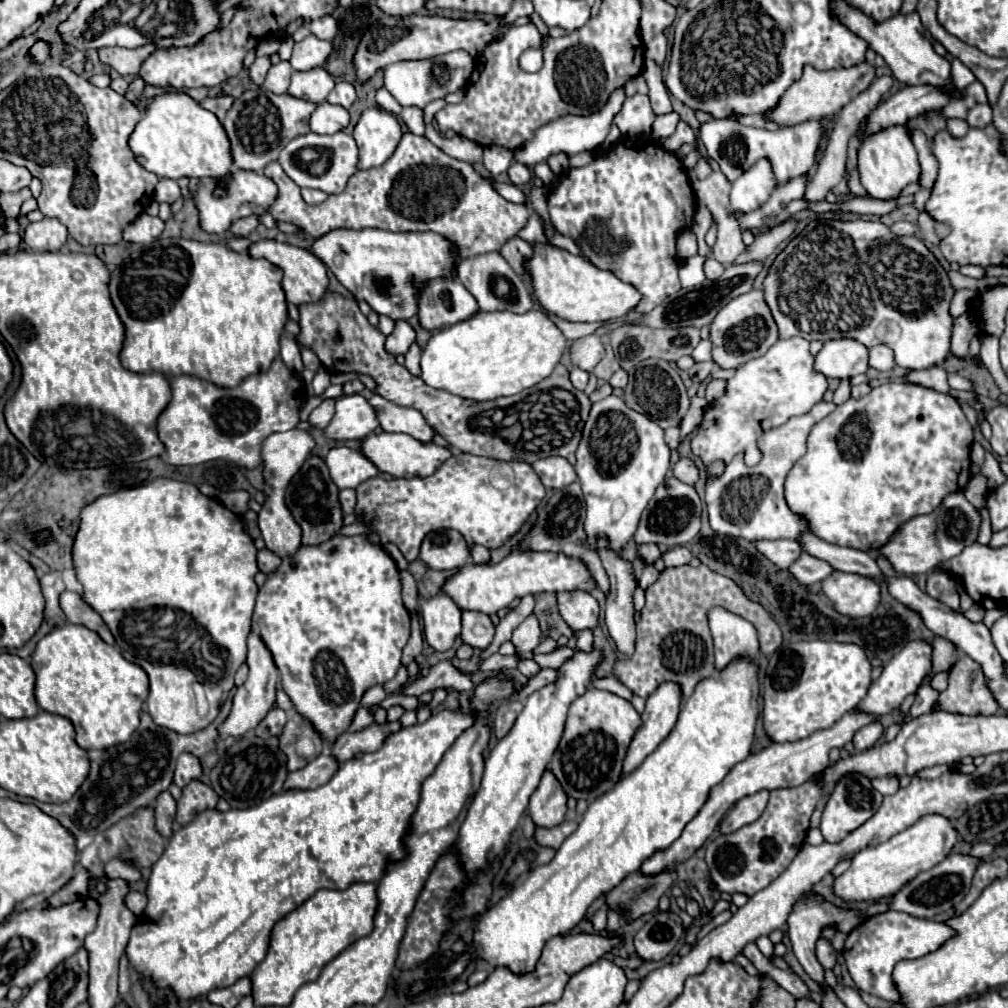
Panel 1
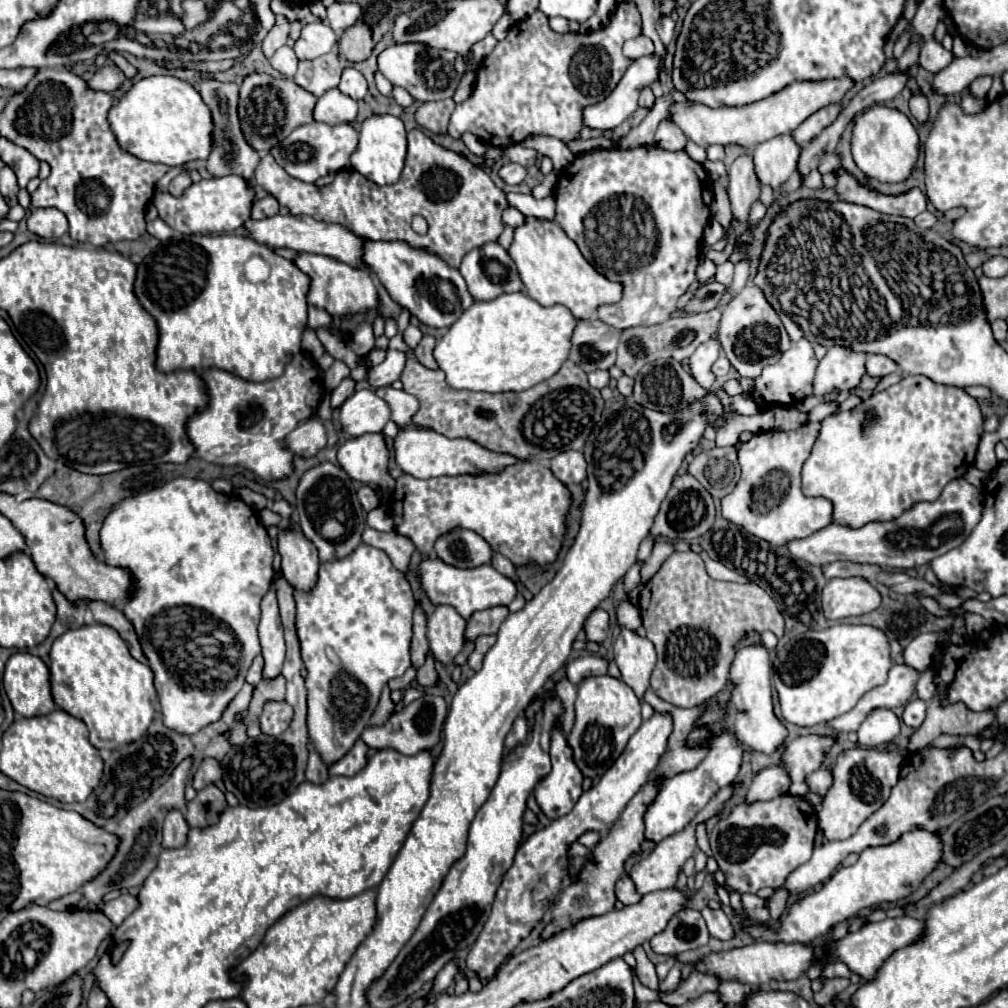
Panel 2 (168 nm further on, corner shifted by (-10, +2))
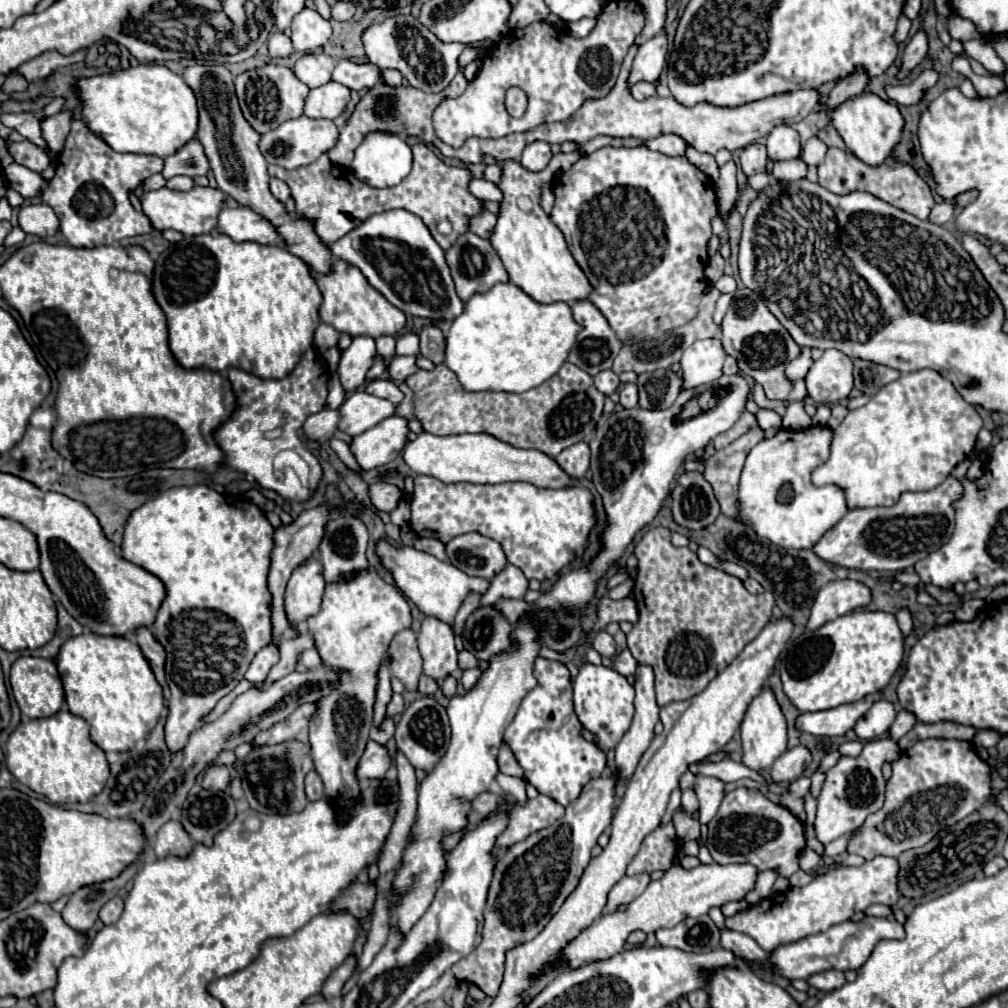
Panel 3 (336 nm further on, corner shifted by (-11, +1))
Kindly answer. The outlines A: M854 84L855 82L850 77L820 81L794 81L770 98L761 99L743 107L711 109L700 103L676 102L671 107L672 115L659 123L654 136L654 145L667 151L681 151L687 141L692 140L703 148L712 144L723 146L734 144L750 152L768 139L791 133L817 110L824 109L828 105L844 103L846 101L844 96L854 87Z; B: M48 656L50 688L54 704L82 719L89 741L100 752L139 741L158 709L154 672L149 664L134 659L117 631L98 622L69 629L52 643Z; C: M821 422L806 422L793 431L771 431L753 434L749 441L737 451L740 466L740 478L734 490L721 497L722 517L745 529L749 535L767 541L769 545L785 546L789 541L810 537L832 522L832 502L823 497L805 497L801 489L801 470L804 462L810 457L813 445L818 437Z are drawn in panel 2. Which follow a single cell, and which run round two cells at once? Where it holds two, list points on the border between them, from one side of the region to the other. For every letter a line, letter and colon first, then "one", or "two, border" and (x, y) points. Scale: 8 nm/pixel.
A: two, border (669, 117), (679, 128), (688, 139)
B: one
C: one

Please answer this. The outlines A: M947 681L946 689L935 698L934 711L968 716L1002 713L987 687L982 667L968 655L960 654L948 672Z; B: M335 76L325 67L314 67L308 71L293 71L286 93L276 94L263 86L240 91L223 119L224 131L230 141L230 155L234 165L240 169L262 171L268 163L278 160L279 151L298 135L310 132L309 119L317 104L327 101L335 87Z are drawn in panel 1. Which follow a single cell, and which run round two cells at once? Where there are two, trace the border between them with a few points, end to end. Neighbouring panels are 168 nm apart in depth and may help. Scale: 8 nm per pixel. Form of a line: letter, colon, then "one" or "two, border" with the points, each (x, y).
A: one
B: two, border (286, 92), (301, 98), (316, 104)

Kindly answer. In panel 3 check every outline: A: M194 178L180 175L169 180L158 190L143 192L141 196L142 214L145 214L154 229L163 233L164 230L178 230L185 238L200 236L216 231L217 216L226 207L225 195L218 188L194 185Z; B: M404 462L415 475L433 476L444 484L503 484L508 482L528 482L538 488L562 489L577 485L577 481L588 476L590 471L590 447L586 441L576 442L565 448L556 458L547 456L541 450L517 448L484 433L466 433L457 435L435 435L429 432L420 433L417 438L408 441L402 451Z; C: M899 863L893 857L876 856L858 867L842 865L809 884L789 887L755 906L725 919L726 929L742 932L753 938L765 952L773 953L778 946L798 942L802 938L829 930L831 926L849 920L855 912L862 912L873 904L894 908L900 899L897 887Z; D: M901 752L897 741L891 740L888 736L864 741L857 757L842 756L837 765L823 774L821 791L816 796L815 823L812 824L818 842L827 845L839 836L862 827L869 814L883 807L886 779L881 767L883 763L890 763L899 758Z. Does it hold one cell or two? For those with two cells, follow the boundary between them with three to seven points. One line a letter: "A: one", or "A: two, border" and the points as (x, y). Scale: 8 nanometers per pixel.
A: two, border (164, 186), (178, 190), (187, 190), (194, 187)
B: two, border (554, 458), (564, 471), (577, 480)
C: one
D: one

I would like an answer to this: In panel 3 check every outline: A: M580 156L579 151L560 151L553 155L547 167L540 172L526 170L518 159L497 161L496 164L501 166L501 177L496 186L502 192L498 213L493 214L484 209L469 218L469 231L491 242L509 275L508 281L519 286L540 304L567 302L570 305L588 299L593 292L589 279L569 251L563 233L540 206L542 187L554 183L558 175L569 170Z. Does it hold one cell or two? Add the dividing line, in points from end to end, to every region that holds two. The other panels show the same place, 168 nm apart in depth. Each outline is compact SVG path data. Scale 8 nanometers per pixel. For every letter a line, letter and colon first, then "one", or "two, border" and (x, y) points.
A: two, border (496, 214), (496, 221), (490, 230), (488, 239)

